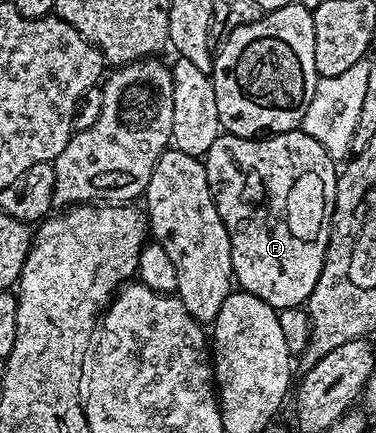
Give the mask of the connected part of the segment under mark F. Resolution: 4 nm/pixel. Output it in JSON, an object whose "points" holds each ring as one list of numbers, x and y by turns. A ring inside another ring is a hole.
{"points":[[295,129,253,139,222,133,212,142,204,162,220,221,224,221,224,229,228,229,237,286,275,309,302,307,312,289,316,289,330,240,330,218,334,215,340,174,335,160,330,158,320,141,312,141,312,137]]}

